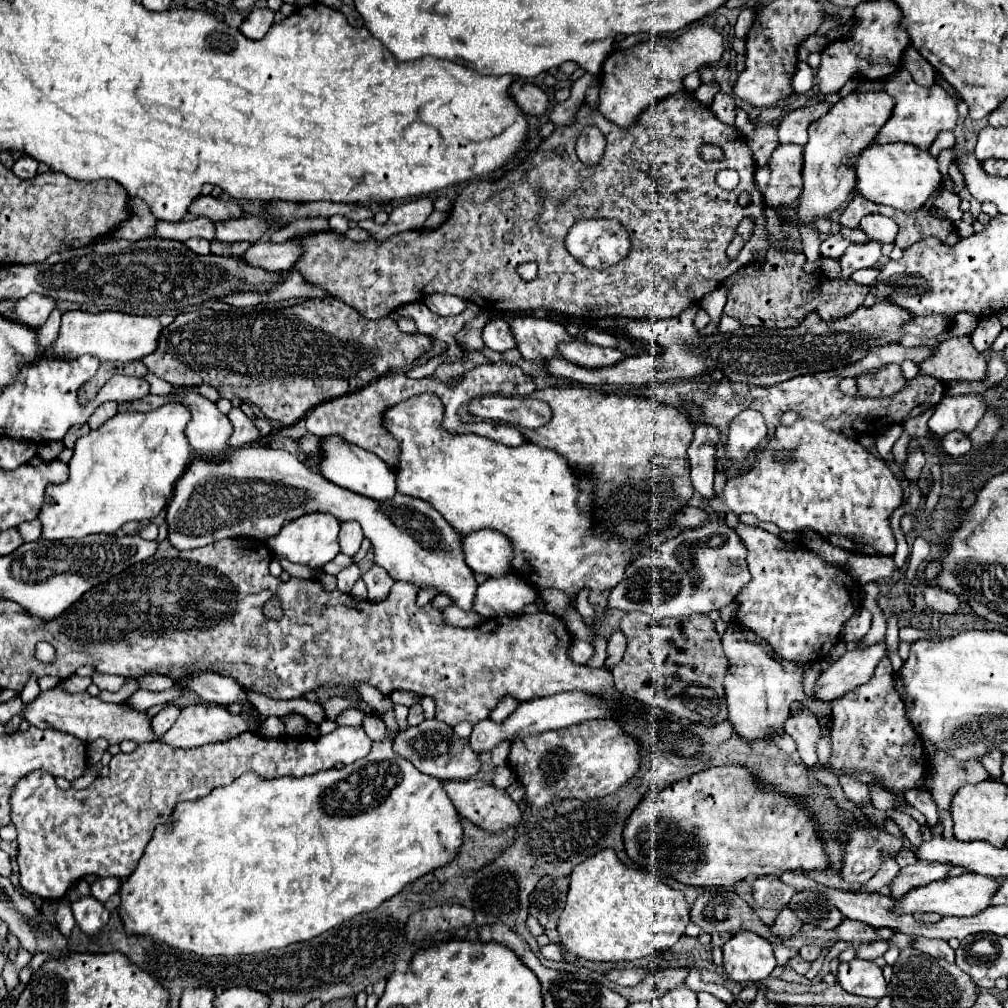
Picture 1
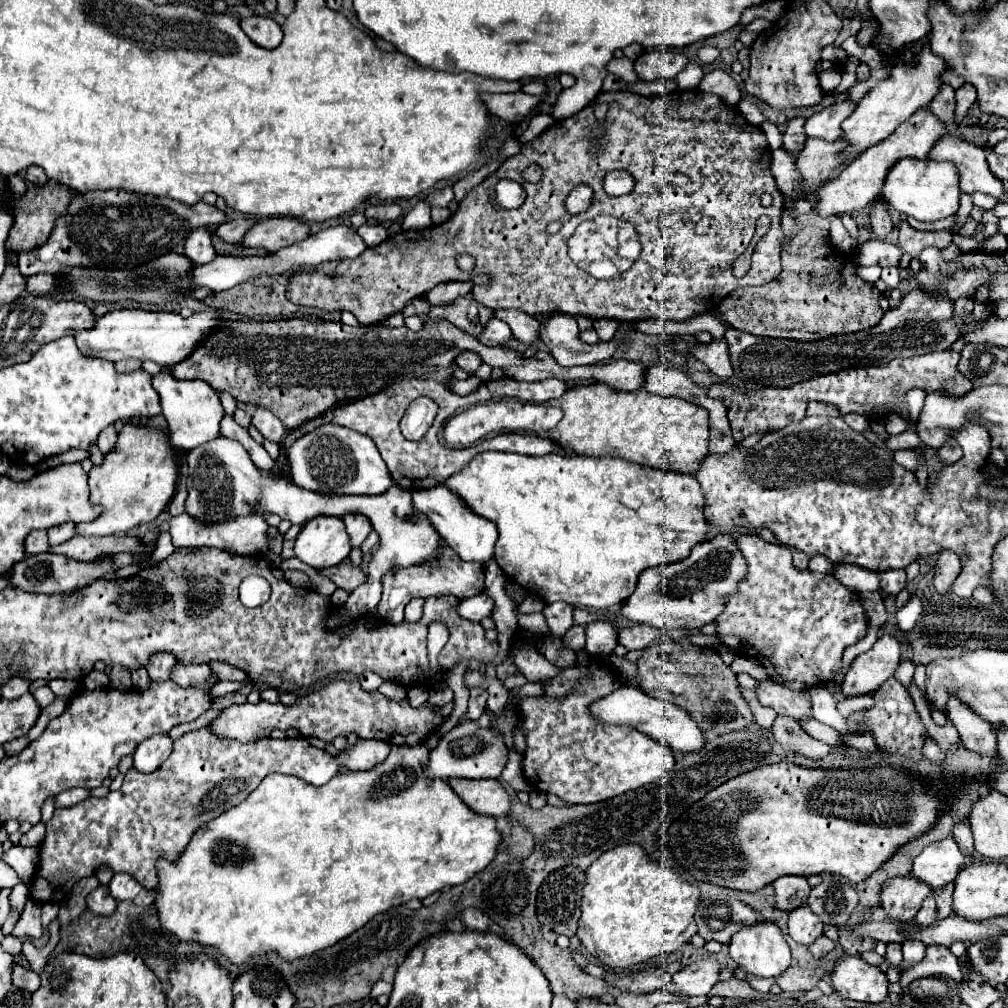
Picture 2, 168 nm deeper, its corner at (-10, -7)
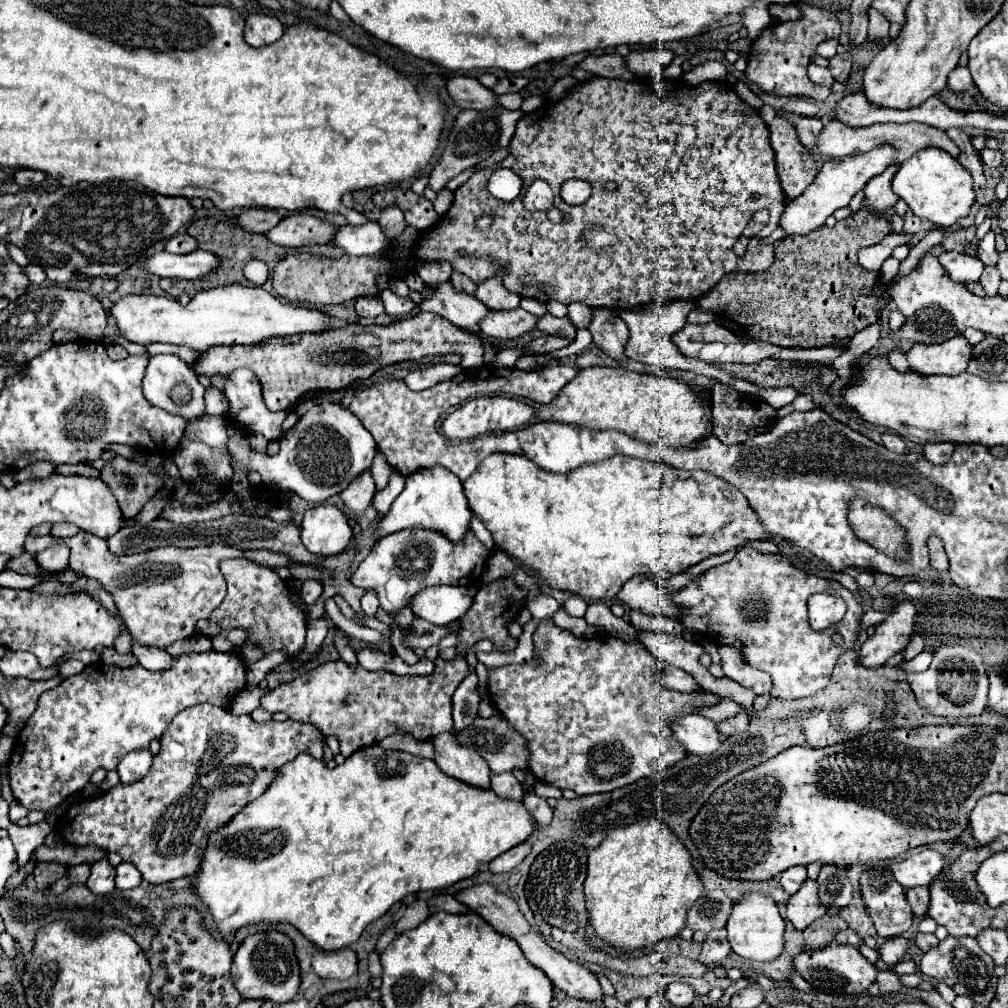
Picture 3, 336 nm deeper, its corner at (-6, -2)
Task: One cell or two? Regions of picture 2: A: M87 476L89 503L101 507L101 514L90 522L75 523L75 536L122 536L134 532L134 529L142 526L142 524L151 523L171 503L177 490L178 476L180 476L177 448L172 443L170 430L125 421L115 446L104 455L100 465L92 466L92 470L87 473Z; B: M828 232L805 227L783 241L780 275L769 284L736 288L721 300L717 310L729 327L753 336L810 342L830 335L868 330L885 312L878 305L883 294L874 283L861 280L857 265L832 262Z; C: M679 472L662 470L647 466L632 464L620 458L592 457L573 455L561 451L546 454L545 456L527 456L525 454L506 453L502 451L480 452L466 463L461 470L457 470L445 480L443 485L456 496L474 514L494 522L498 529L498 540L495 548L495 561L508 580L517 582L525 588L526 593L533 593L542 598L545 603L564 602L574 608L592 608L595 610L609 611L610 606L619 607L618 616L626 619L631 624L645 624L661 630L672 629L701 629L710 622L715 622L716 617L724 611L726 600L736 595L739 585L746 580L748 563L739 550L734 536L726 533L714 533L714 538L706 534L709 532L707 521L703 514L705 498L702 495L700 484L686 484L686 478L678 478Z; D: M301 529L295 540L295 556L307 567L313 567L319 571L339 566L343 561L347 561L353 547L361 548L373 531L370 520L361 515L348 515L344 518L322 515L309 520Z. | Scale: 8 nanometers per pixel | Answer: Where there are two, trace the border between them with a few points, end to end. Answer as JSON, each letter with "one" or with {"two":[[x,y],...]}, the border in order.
{"A":"one","B":"one","C":{"two":[[708,537],[696,543],[682,559],[644,569],[637,576],[635,588],[619,607]]},"D":{"two":[[343,518],[345,532],[353,546]]}}

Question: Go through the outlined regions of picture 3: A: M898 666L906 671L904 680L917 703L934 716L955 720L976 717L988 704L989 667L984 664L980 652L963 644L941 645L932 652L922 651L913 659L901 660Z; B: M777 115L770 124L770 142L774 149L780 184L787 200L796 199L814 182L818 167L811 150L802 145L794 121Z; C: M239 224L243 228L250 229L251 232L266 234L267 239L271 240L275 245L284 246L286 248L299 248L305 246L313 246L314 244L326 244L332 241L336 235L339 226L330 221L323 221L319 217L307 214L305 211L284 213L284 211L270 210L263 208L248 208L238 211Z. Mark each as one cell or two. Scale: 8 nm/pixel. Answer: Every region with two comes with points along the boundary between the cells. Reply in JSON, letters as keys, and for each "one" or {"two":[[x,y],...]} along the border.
{"A":{"two":[[931,652],[931,660],[925,669],[911,671],[907,674]]},"B":"one","C":{"two":[[286,214],[269,231],[264,233]]}}

